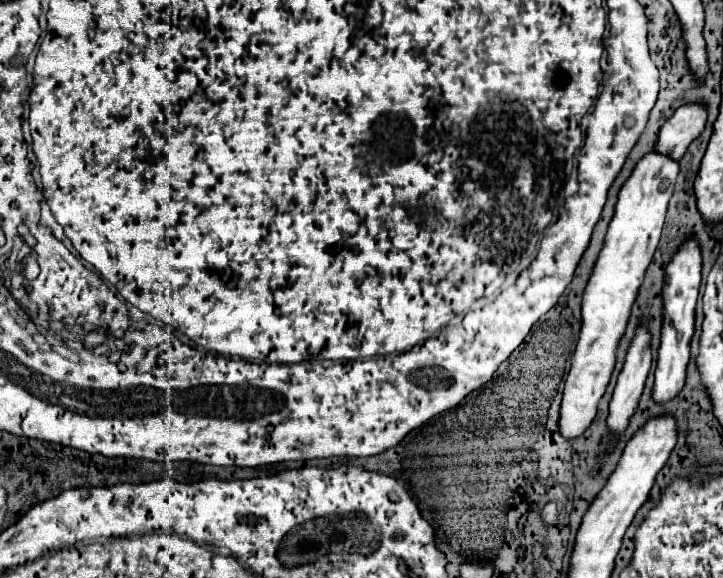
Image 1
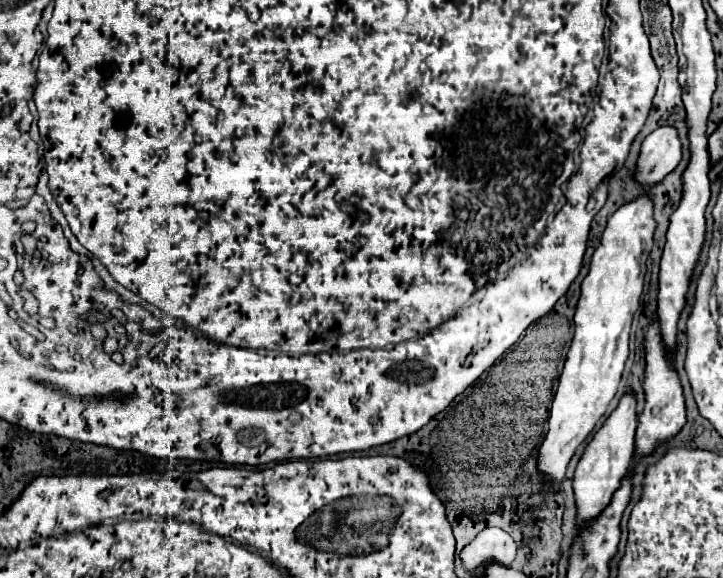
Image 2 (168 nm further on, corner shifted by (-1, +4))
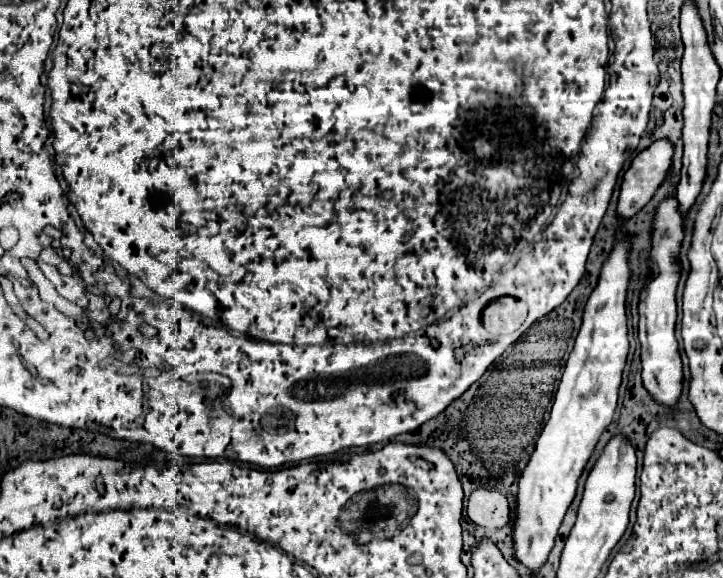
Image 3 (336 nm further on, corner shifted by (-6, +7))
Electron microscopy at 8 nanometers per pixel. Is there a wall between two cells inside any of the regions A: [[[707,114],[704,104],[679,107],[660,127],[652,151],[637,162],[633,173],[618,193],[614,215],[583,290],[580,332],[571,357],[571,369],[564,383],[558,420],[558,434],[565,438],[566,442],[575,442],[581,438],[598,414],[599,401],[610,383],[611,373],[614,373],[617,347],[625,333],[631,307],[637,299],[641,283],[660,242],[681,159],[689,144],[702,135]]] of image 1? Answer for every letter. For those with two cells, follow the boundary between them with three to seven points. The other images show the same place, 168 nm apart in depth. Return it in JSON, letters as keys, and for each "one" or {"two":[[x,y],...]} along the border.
{"A":{"two":[[652,151],[655,150],[660,154],[667,154],[679,162]]}}

